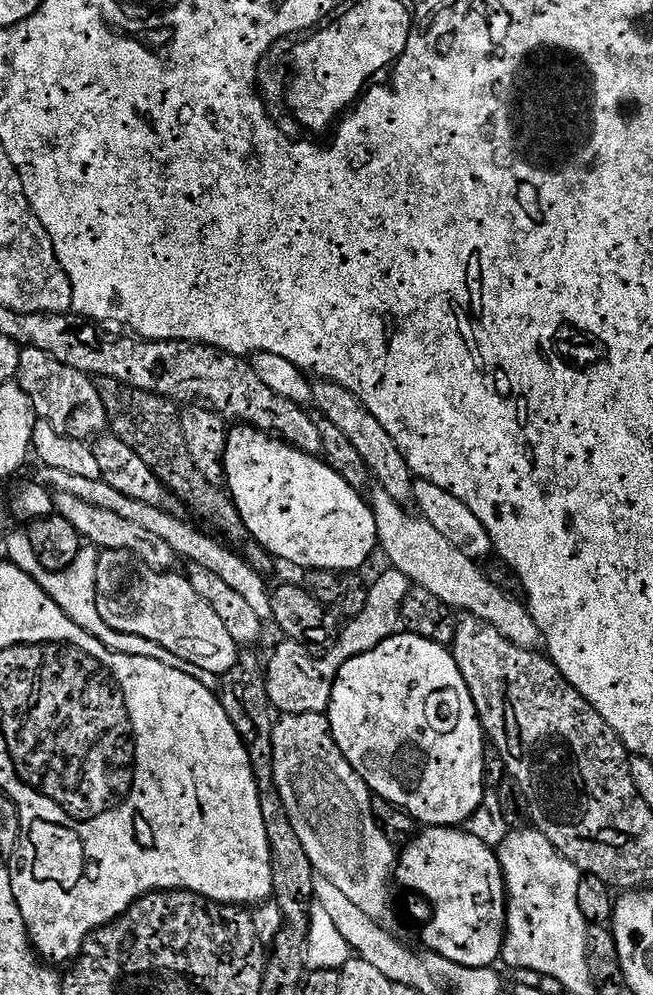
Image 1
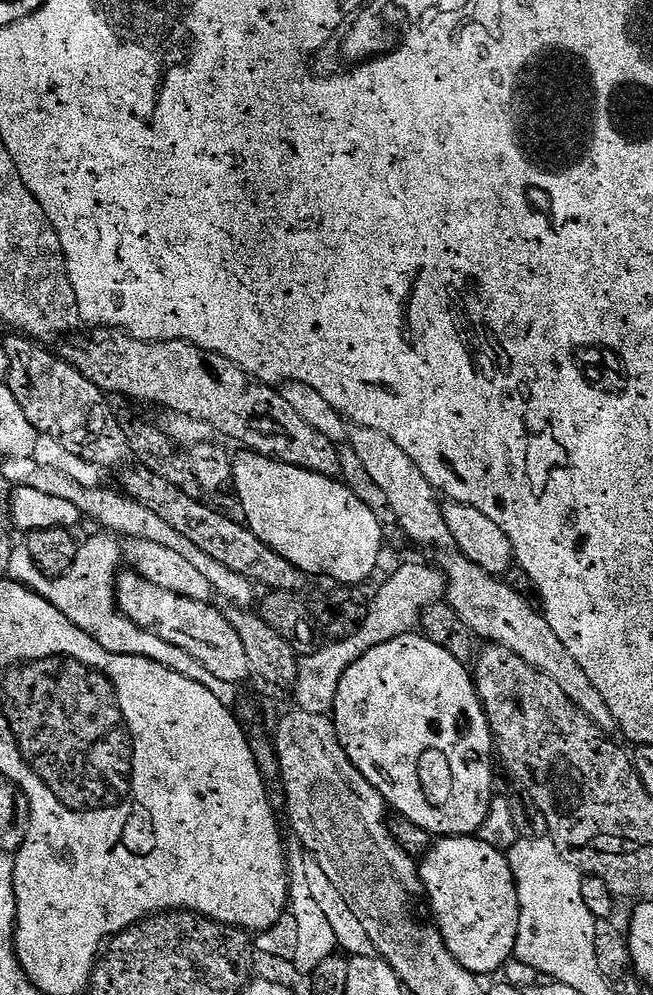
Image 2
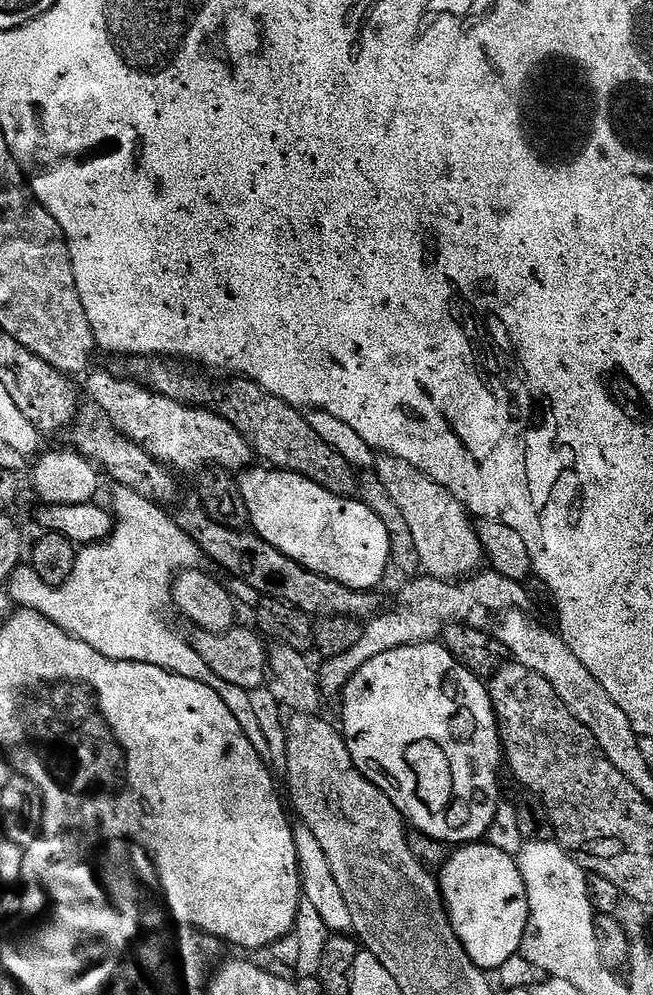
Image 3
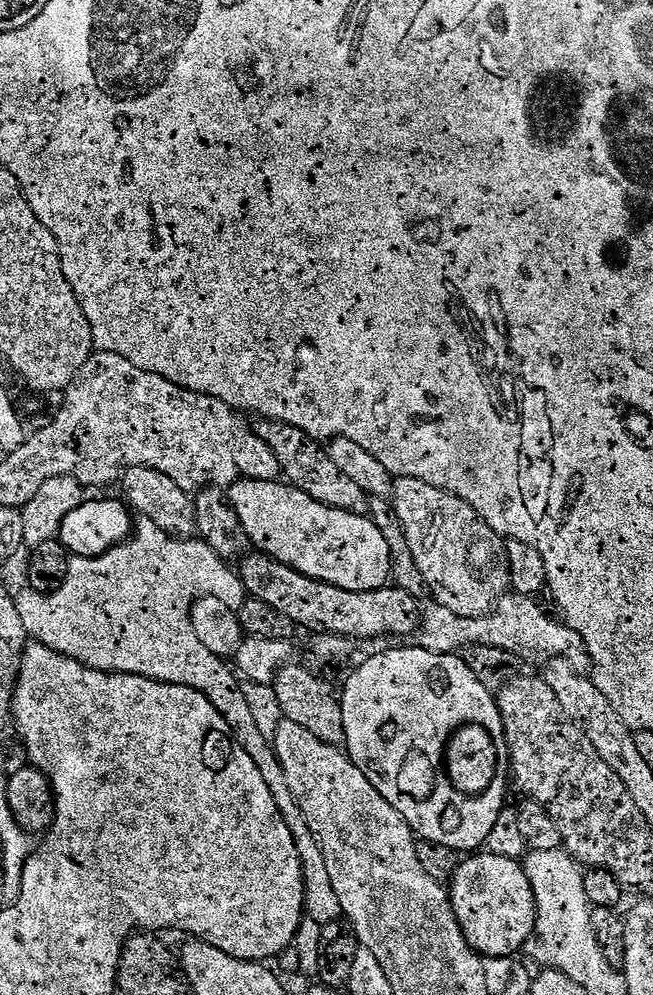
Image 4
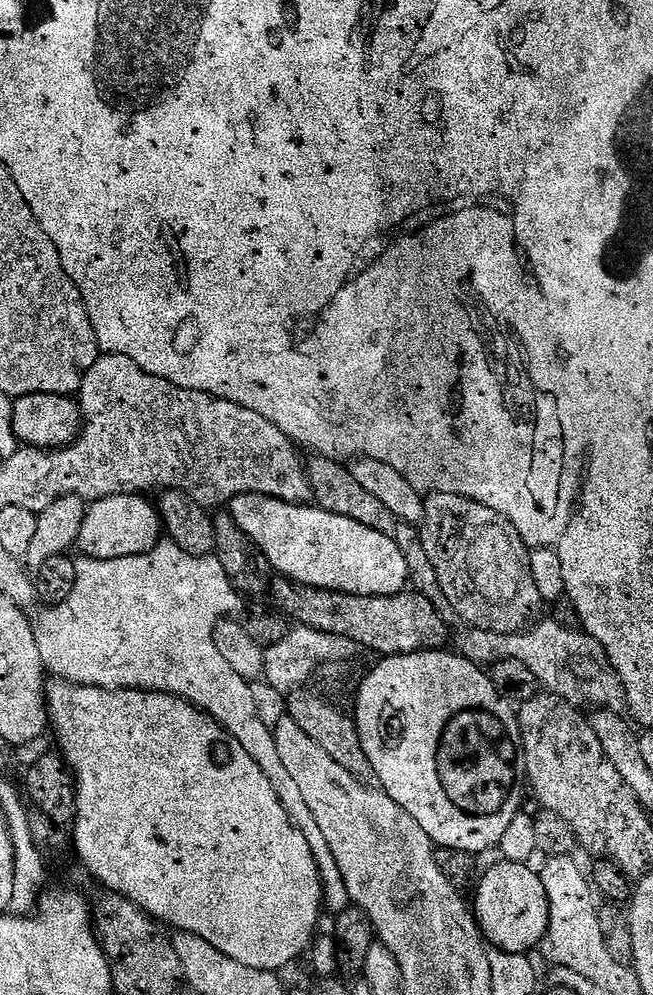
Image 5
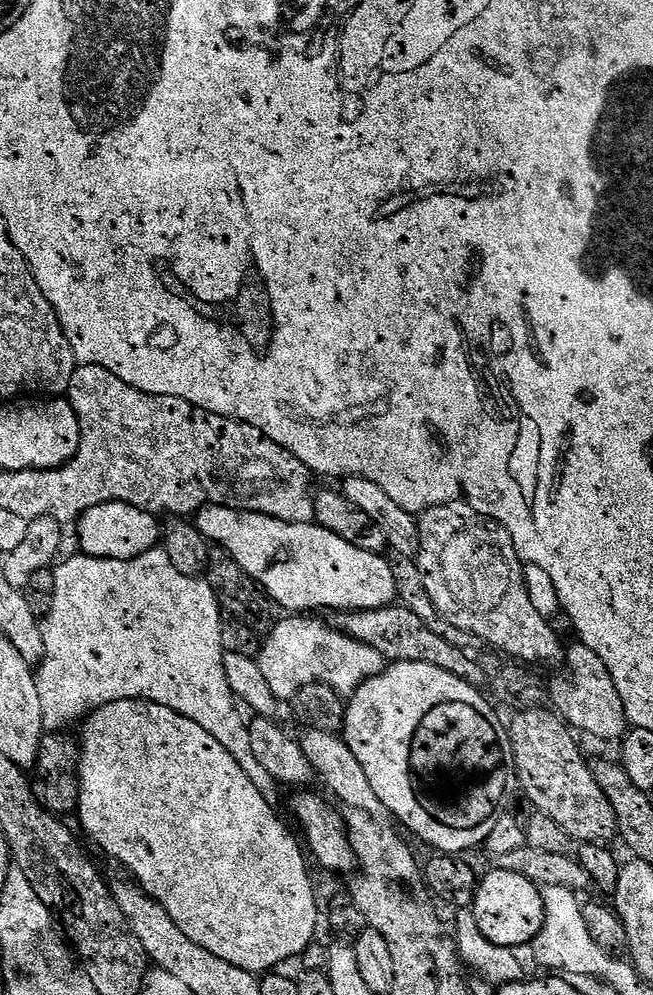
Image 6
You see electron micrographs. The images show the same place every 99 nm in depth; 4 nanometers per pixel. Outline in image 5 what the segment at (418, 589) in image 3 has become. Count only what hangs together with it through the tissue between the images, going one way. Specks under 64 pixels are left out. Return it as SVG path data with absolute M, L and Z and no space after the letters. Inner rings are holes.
M544 620L533 628L527 628L514 632L486 632L470 628L461 631L455 651L473 666L491 666L499 660L520 662L524 672L532 675L544 687L541 689L555 699L569 706L593 704L596 710L607 709L604 707L611 702L615 692L617 695L618 684L604 659L600 643L583 630L575 632L552 620Z

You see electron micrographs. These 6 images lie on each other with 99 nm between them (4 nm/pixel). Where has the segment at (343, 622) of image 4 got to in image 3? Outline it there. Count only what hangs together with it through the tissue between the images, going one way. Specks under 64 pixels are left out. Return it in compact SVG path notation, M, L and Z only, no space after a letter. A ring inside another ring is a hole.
M199 506L182 509L180 513L175 513L174 519L177 529L185 532L200 547L201 553L207 559L209 556L218 567L225 568L232 575L231 579L233 581L241 580L242 582L246 582L246 586L258 590L261 597L286 602L291 608L302 610L307 616L313 618L349 616L350 618L364 622L381 611L382 605L380 605L380 600L376 597L377 593L375 591L355 592L354 589L342 586L322 574L314 574L310 570L303 568L298 562L291 560L286 554L282 554L282 550L270 546L270 542L260 539L255 532L238 528L227 528L218 522L214 522L214 518L210 518L210 514L206 514L203 508Z

